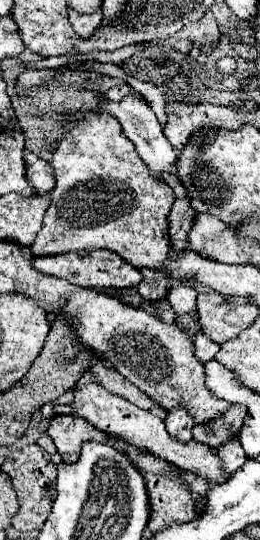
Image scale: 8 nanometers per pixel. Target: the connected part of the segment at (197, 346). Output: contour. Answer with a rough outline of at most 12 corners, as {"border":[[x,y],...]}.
{"border":[[189,333],[193,355],[205,365],[215,357],[219,345],[203,333]]}

